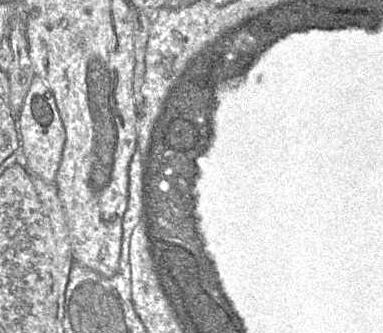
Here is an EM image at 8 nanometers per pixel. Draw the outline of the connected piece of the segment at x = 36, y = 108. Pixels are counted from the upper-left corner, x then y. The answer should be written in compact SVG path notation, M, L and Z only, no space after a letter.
M35 76L24 104L17 115L17 126L28 167L48 183L55 183L63 149L66 131L52 90L39 76Z

